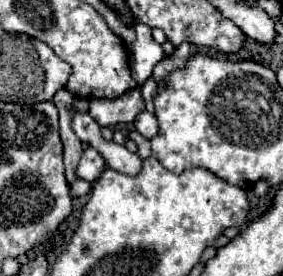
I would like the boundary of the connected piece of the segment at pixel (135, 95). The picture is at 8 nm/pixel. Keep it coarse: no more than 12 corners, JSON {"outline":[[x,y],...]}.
{"outline":[[141,91],[91,99],[89,115],[103,127],[133,123]]}

